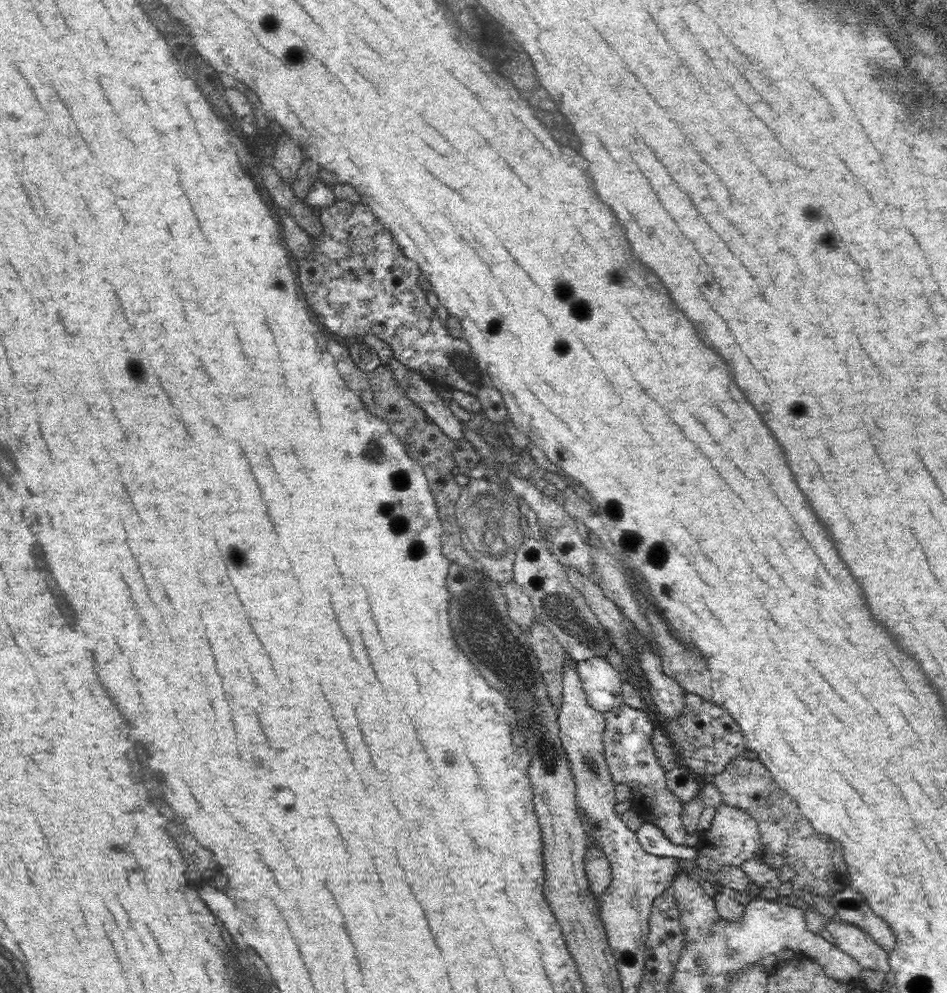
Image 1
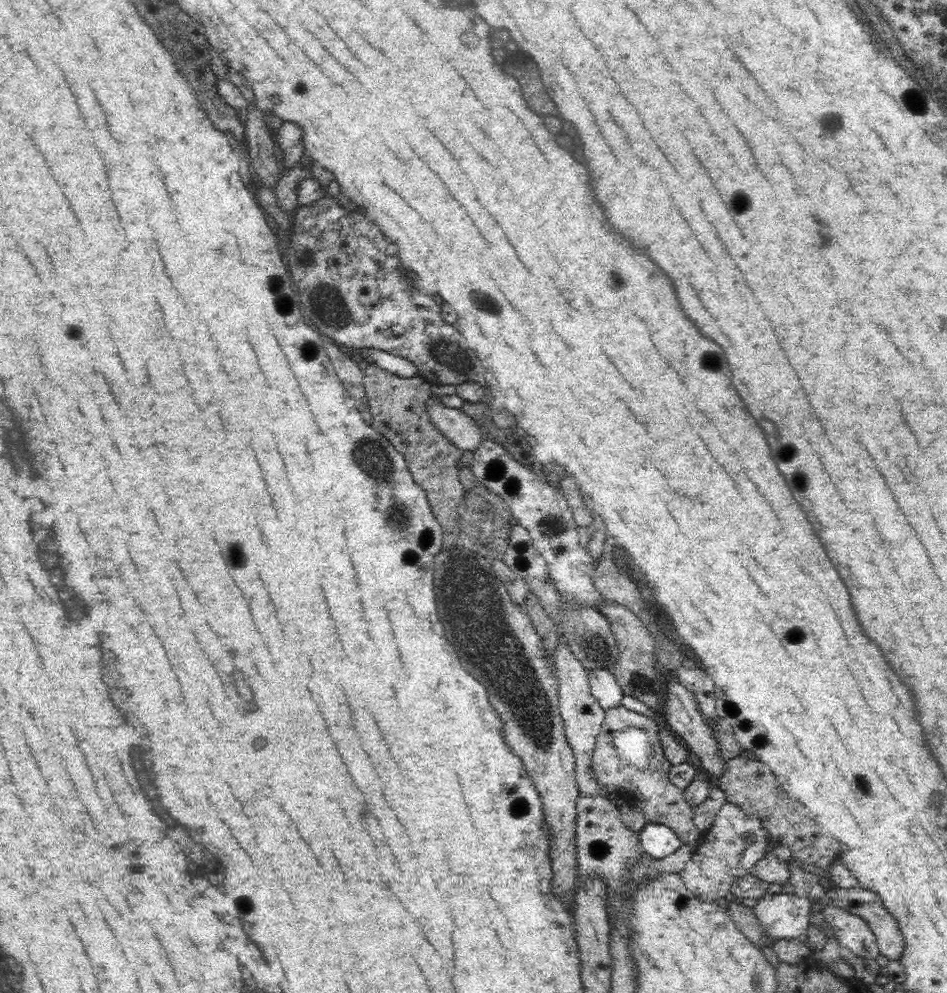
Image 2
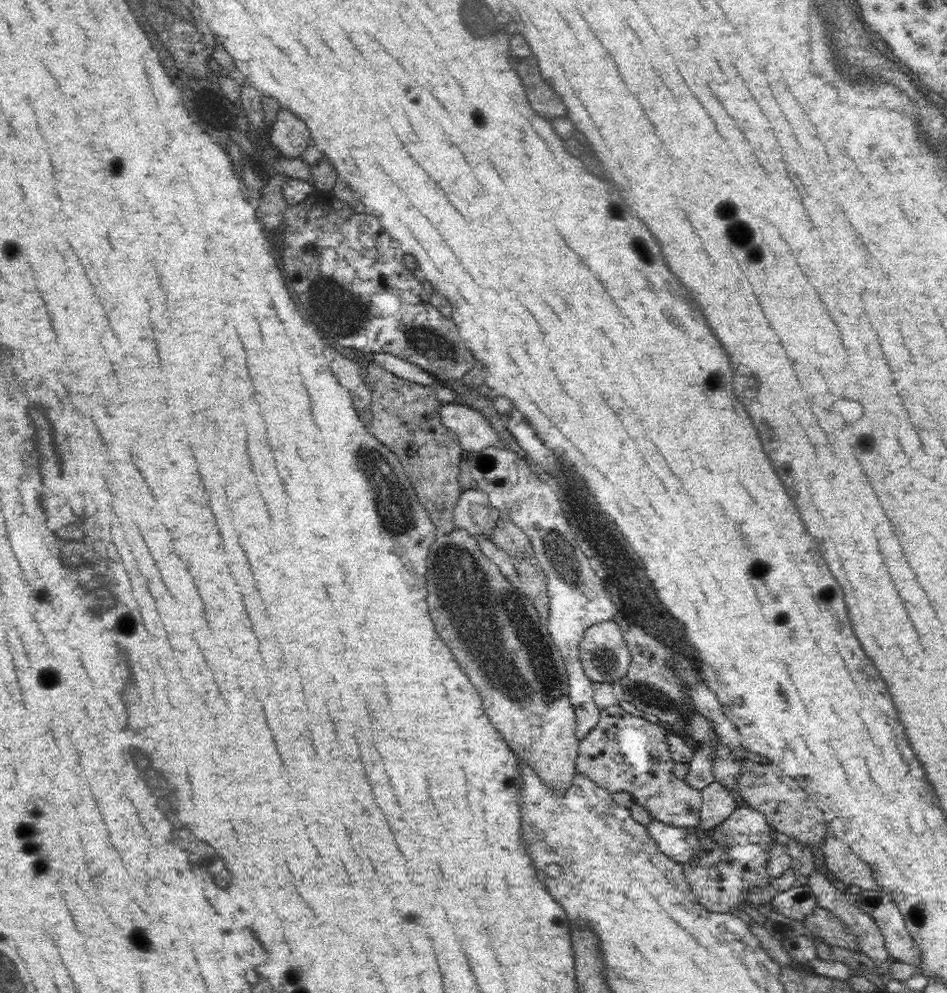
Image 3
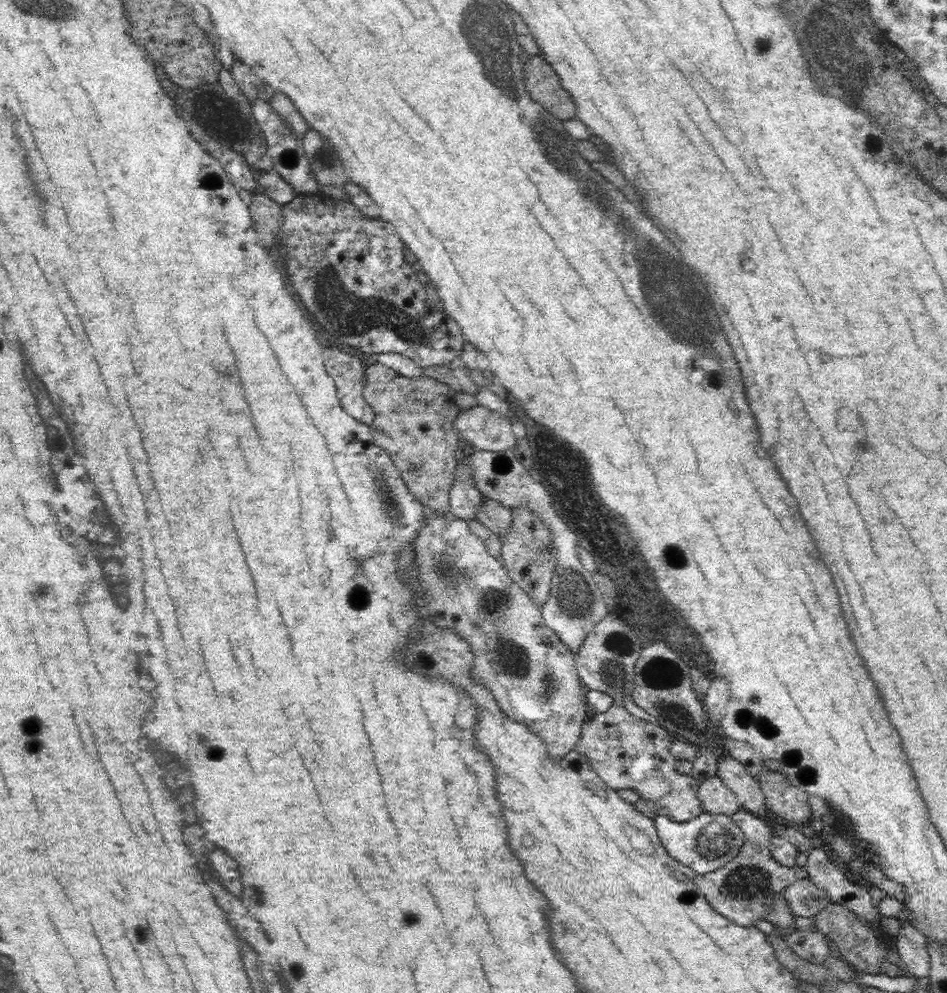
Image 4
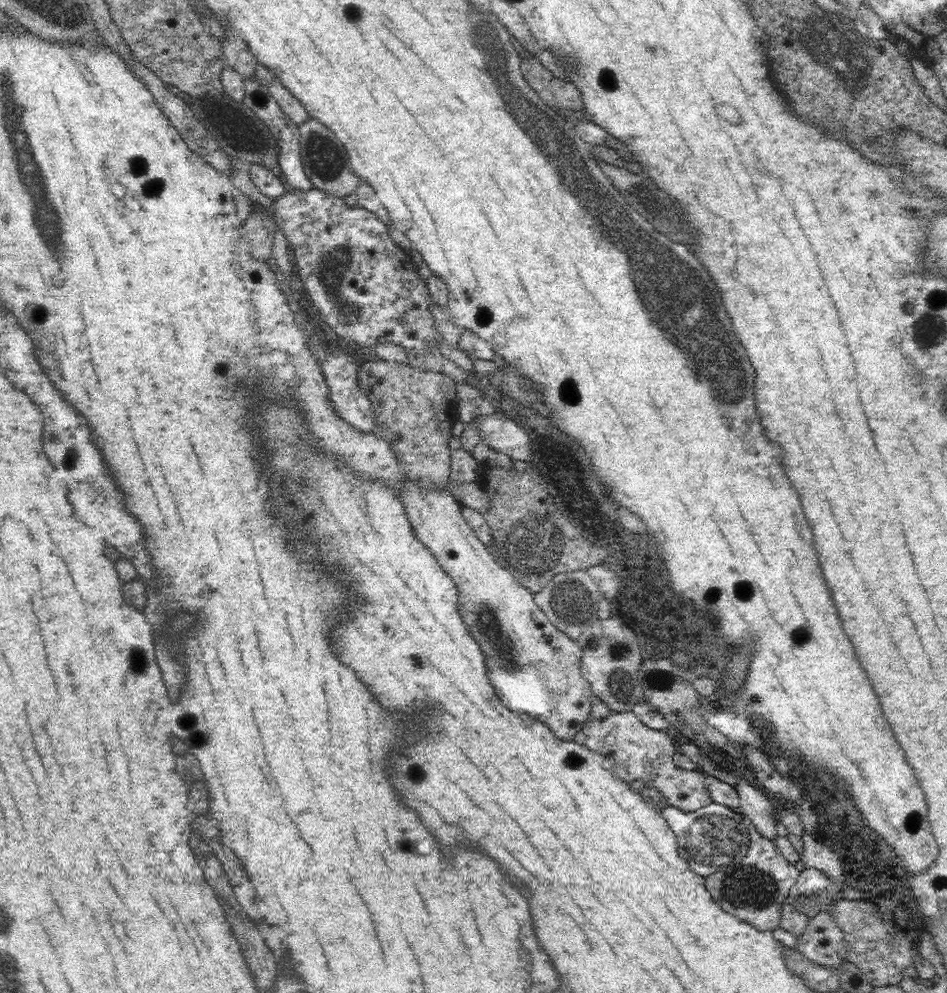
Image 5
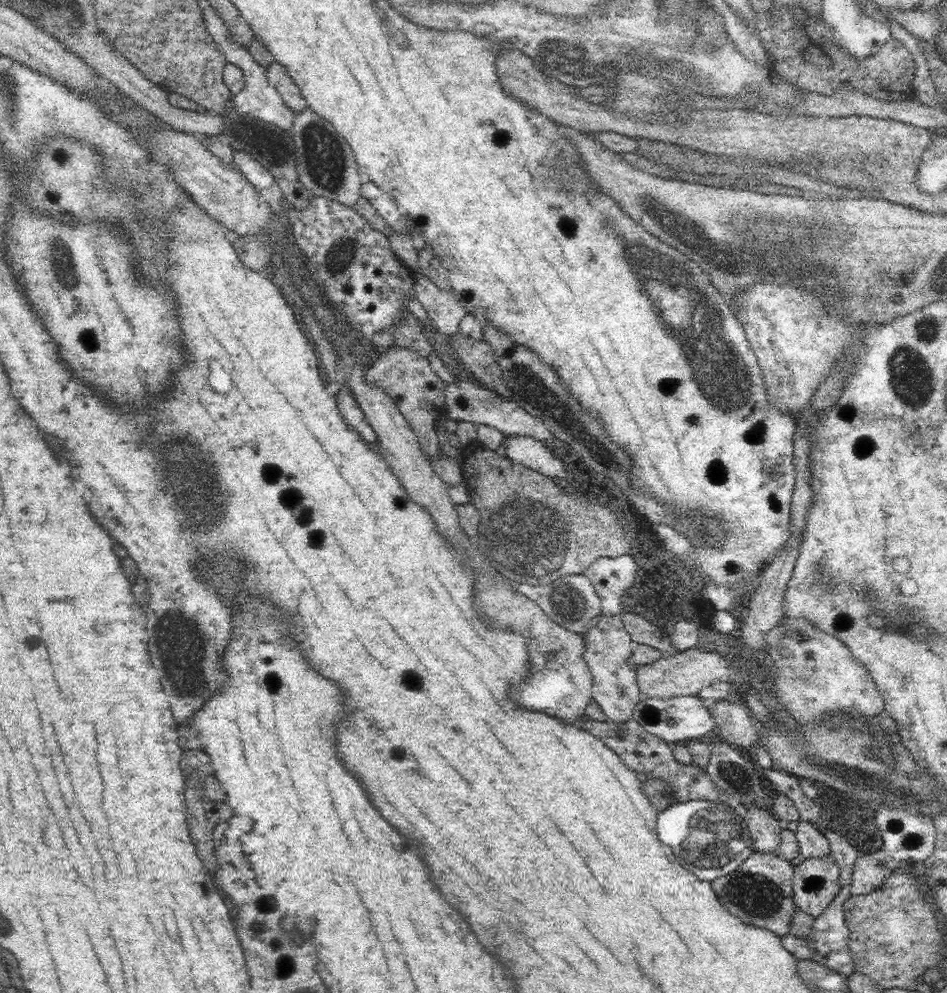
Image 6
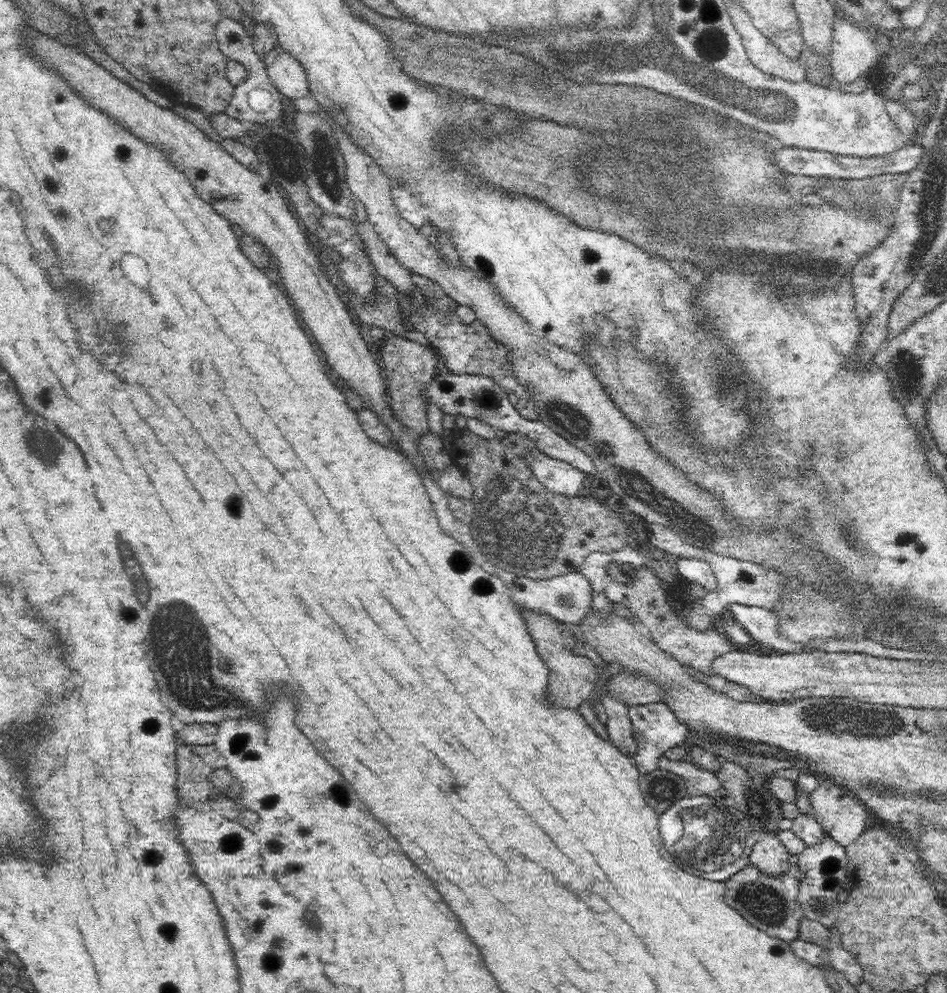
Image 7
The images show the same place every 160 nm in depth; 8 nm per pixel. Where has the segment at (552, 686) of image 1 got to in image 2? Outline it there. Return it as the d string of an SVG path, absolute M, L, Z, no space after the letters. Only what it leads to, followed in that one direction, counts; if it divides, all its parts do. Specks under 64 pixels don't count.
M528 592L524 609L529 613L532 625L542 639L542 647L546 649L546 655L552 658L557 648L557 630L548 613L538 603L536 593Z

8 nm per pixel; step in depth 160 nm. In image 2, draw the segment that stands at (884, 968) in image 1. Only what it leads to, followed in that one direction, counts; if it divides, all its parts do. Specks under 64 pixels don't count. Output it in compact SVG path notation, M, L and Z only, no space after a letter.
M826 896L818 901L823 906L823 917L826 923L834 929L834 936L840 948L846 947L862 958L876 959L881 955L875 934L866 920L842 908L828 905Z

